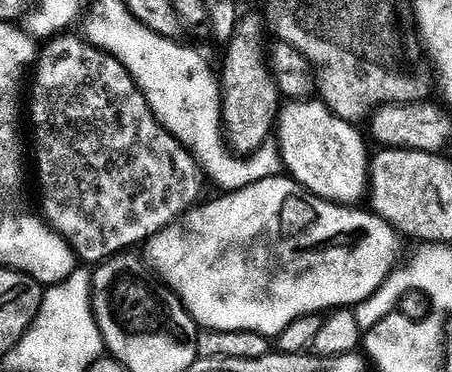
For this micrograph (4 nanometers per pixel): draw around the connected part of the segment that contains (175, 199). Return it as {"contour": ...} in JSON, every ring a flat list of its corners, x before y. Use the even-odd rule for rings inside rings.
{"contour":[[51,38,43,46,47,46,43,51,41,48,41,58,37,60,36,66,32,71,32,79,34,75,34,88,31,91,29,88,28,91,28,127,30,123,30,135,28,131,28,139,29,142,30,139,34,142,34,171,38,174,36,199,40,204,40,210,42,210,42,213,40,212,41,218,61,236,64,243,64,238,66,238,67,245,84,262,101,265,112,256,125,252,127,249,134,249,137,243,145,244,153,235,159,235,166,231,167,228,177,224,203,198,201,195,204,171,198,160,190,154,190,150,176,136,168,133,158,124,158,119,152,113,152,109,148,105,144,93,138,88,137,83,135,83,132,76,128,73,128,69,124,69,124,65,119,59,112,57,106,51,101,51,99,47,93,47,91,43,86,42,85,38,66,38]]}

